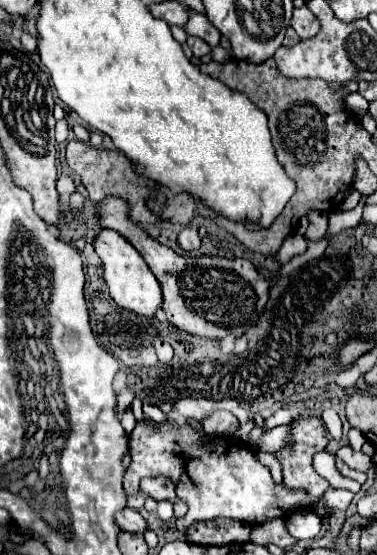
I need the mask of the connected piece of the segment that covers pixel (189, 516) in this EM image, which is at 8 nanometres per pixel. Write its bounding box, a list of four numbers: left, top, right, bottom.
[124,399,354,533]

